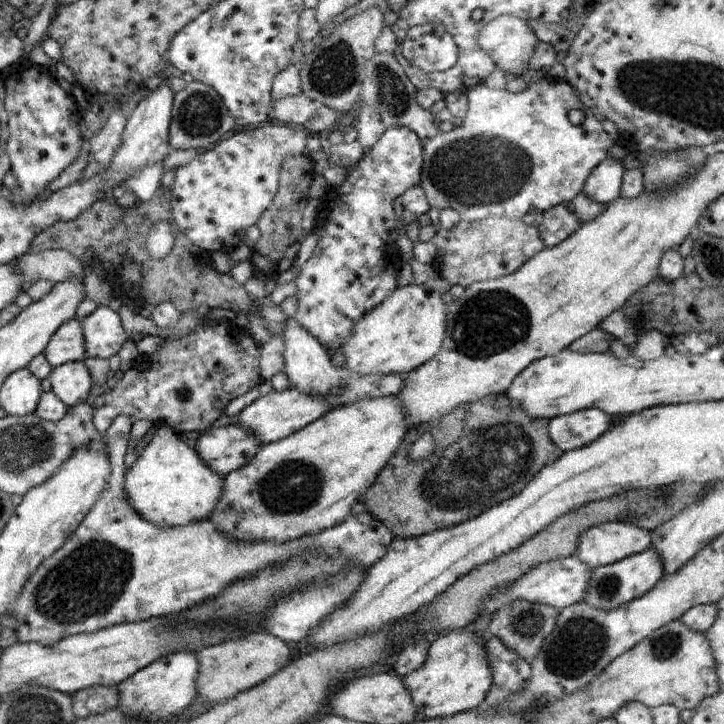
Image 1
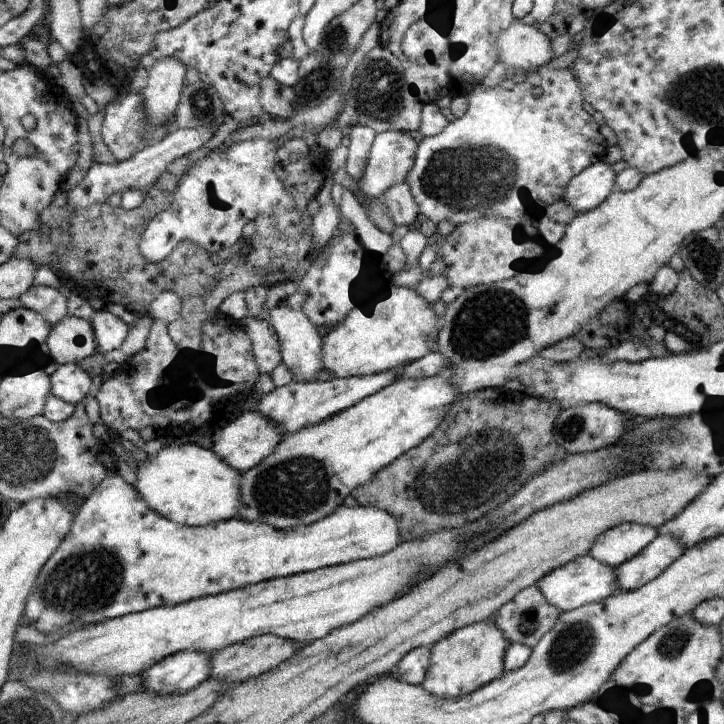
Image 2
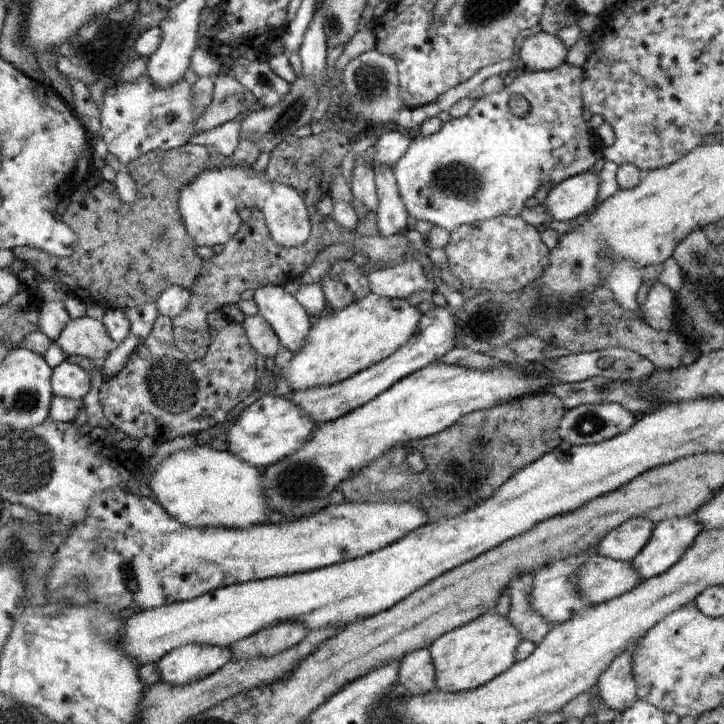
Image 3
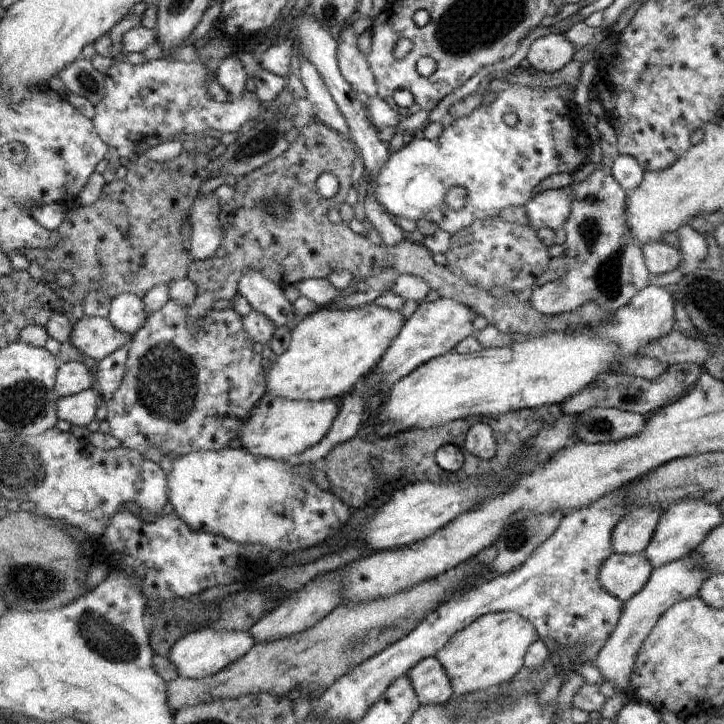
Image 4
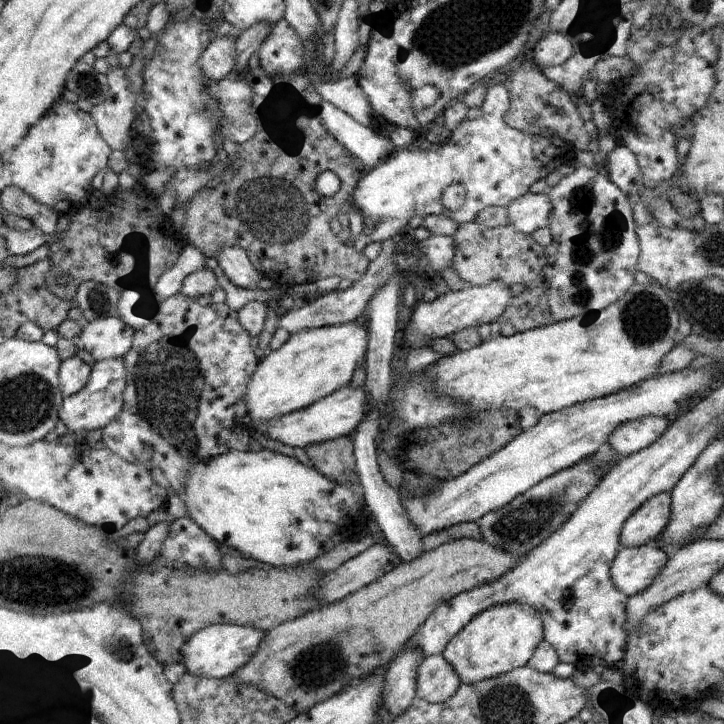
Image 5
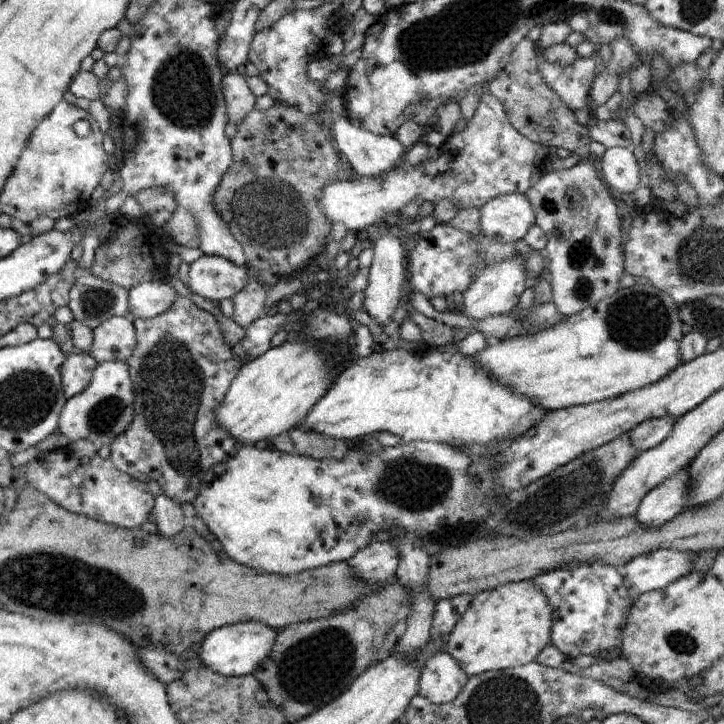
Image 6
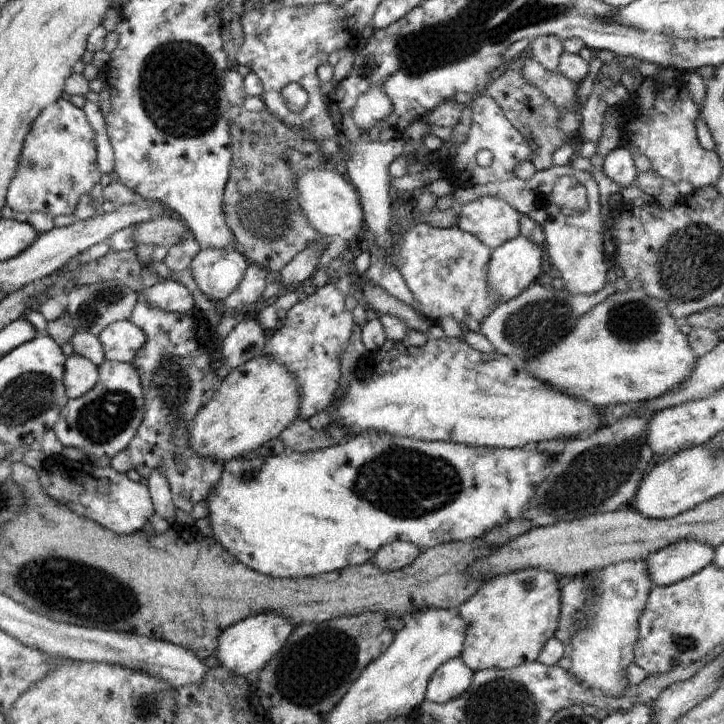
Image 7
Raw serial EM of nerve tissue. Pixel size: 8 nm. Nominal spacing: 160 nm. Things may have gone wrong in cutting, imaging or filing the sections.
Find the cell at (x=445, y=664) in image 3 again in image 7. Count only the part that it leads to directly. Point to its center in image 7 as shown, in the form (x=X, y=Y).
(x=508, y=621)

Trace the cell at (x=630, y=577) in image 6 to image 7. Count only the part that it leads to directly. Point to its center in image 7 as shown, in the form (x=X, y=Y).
(x=674, y=563)

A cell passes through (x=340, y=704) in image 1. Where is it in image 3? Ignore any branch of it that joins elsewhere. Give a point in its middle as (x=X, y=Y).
(x=568, y=662)

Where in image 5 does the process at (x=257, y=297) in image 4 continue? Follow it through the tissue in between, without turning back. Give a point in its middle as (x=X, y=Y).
(x=236, y=264)

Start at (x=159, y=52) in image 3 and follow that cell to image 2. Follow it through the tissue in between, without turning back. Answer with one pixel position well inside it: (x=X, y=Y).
(x=162, y=97)

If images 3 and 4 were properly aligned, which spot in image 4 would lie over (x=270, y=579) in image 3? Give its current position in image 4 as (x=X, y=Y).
(x=270, y=579)

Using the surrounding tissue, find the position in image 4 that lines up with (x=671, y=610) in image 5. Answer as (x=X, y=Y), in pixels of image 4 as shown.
(x=671, y=610)

